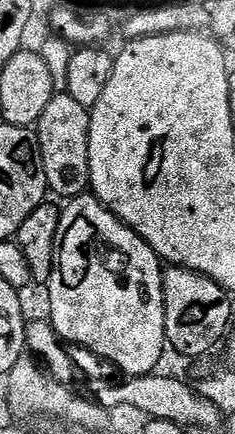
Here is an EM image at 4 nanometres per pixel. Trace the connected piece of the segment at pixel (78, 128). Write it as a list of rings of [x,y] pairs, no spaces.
[[[56,94],[45,105],[37,124],[39,152],[45,165],[45,177],[52,196],[60,195],[63,201],[76,199],[88,190],[91,181],[89,169],[89,125],[91,112],[66,94]]]

